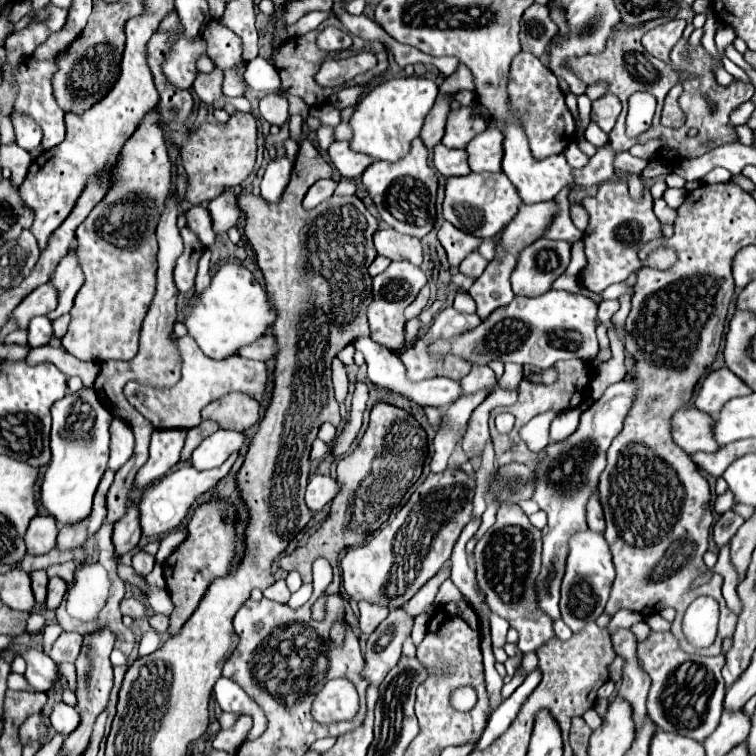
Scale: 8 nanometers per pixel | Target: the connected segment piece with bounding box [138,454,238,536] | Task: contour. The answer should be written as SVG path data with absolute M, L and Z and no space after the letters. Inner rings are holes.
M232 454L222 466L218 468L212 468L212 470L196 470L194 466L190 464L182 464L180 468L168 472L164 478L160 478L158 482L154 482L152 486L148 486L144 492L142 492L142 498L138 502L140 506L140 524L142 524L142 532L146 536L160 536L160 534L168 534L172 530L176 530L184 518L188 516L188 510L192 508L192 504L204 494L208 492L210 488L214 488L218 484L220 478L224 478L232 464L236 462L236 454Z

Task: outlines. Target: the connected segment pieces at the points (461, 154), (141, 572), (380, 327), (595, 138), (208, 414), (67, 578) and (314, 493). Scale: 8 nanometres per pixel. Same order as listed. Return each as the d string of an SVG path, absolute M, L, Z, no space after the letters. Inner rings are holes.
M438 144L434 148L434 166L436 170L450 178L450 176L466 176L470 174L470 166L468 166L468 154L464 150L452 150L446 148L444 144Z
M146 552L134 554L134 558L132 558L132 568L134 568L134 572L136 572L138 576L146 578L146 576L152 572L152 568L154 568L154 556L150 556L150 554L146 554Z
M400 260L400 262L390 262L390 266L378 274L372 282L372 292L374 292L374 300L368 308L368 320L370 320L370 338L374 338L374 342L390 348L390 350L400 350L404 346L404 308L414 302L418 290L426 284L426 276L424 272L406 262L406 260Z
M590 124L590 126L586 128L584 136L586 136L586 140L588 140L590 144L594 144L596 148L602 148L602 146L606 146L606 144L610 142L608 134L606 134L604 130L600 130L598 126L594 126L594 124Z
M228 394L202 410L202 420L220 422L222 428L248 430L260 420L260 404L246 394Z
M66 562L66 564L58 564L58 566L50 566L48 576L58 576L64 582L72 582L74 580L74 562Z
M310 476L306 488L306 506L312 512L320 512L338 494L338 482L330 476Z

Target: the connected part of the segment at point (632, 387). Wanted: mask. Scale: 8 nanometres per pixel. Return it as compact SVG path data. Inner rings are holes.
M622 380L612 384L600 400L596 400L580 418L578 430L566 438L566 442L552 442L546 446L544 460L536 466L538 490L534 492L534 500L548 514L548 524L542 530L544 550L542 550L542 570L538 574L536 592L540 608L552 618L560 618L558 600L560 600L560 582L566 566L566 542L570 534L578 530L586 530L586 498L596 490L598 478L606 466L606 450L610 448L612 438L622 430L622 422L630 412L636 400L636 382Z

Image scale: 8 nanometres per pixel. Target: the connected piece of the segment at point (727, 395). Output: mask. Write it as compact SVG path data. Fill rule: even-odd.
M720 368L720 370L710 372L704 378L704 382L698 390L698 396L696 396L696 408L710 416L716 416L728 400L746 396L746 394L752 394L752 388L746 386L728 368Z

